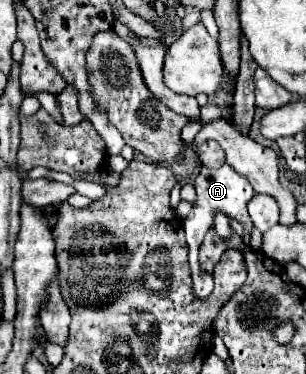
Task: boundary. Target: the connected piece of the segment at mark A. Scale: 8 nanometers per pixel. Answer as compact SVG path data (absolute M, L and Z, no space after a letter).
M223 164L219 170L211 170L211 168L201 166L199 174L193 178L193 186L195 186L195 192L197 192L197 199L193 202L193 210L183 220L183 226L185 226L185 234L187 234L187 246L189 246L189 264L191 264L191 270L193 270L193 290L195 290L197 297L203 299L208 297L211 290L214 289L214 279L212 272L203 271L200 266L199 246L203 244L205 234L215 226L213 218L219 212L223 212L231 220L237 220L245 228L247 236L251 236L251 230L253 230L251 224L253 222L247 214L247 203L253 197L254 190L244 176L233 170L233 166L227 166L227 164Z

